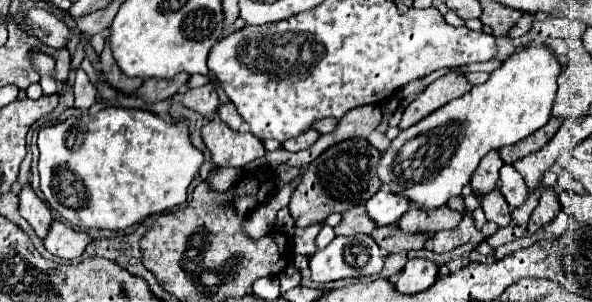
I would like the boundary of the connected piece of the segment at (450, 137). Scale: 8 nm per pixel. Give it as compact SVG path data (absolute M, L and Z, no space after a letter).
M535 42L517 48L497 70L489 74L487 82L473 86L465 96L441 106L415 126L403 130L391 142L391 146L381 158L381 178L395 178L393 166L401 148L409 140L429 136L429 142L415 152L409 168L405 170L407 180L383 182L381 188L387 192L405 194L405 198L425 210L433 210L447 204L449 198L461 194L463 186L471 180L471 174L489 150L499 150L501 146L515 144L549 122L557 94L559 74L559 58L549 46Z

